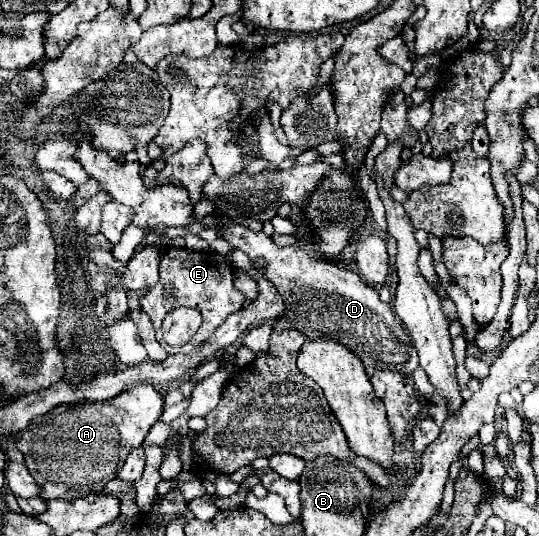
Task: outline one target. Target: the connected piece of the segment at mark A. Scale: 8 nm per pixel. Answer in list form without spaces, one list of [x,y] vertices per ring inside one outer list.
[[[140,384],[130,390],[120,392],[118,396],[102,402],[76,402],[76,404],[62,404],[50,410],[44,416],[34,418],[28,428],[20,434],[18,450],[24,454],[26,466],[34,480],[44,488],[44,500],[52,498],[80,498],[92,492],[102,492],[104,486],[116,478],[120,472],[124,460],[122,456],[128,454],[130,448],[142,446],[148,430],[154,426],[154,422],[160,420],[164,412],[164,396],[152,386],[152,384]]]

